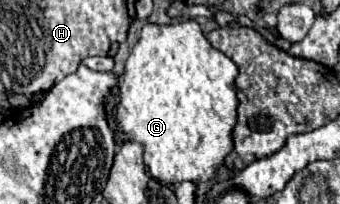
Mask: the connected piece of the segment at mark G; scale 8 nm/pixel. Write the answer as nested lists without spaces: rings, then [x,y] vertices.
[[[181,20],[167,26],[143,26],[141,38],[127,58],[125,74],[119,84],[121,102],[117,106],[117,122],[131,140],[143,144],[143,160],[155,180],[179,184],[183,180],[207,182],[215,178],[217,168],[233,150],[233,126],[239,106],[235,90],[237,74],[235,62],[209,44],[195,20]]]

